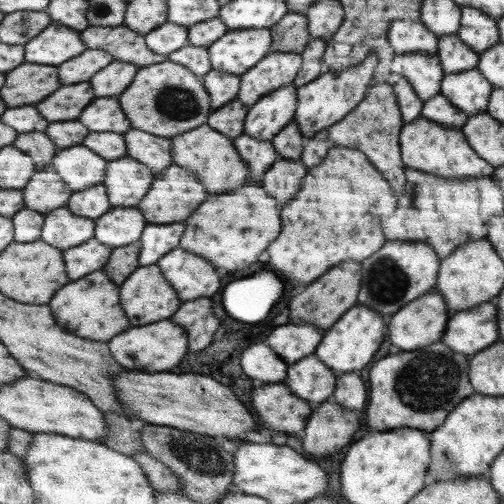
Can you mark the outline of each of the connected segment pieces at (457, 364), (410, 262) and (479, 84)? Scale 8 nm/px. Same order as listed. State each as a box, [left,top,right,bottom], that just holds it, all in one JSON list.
[[366,344,475,432],[358,242,441,316],[440,68,494,118]]

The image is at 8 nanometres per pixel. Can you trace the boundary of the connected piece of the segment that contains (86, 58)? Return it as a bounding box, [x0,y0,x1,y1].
[60,48,114,84]

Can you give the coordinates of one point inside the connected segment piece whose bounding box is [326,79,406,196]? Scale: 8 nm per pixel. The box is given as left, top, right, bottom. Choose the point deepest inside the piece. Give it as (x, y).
(373, 126)

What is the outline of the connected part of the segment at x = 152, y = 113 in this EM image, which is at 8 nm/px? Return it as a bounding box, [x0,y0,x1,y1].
[118,59,212,138]

